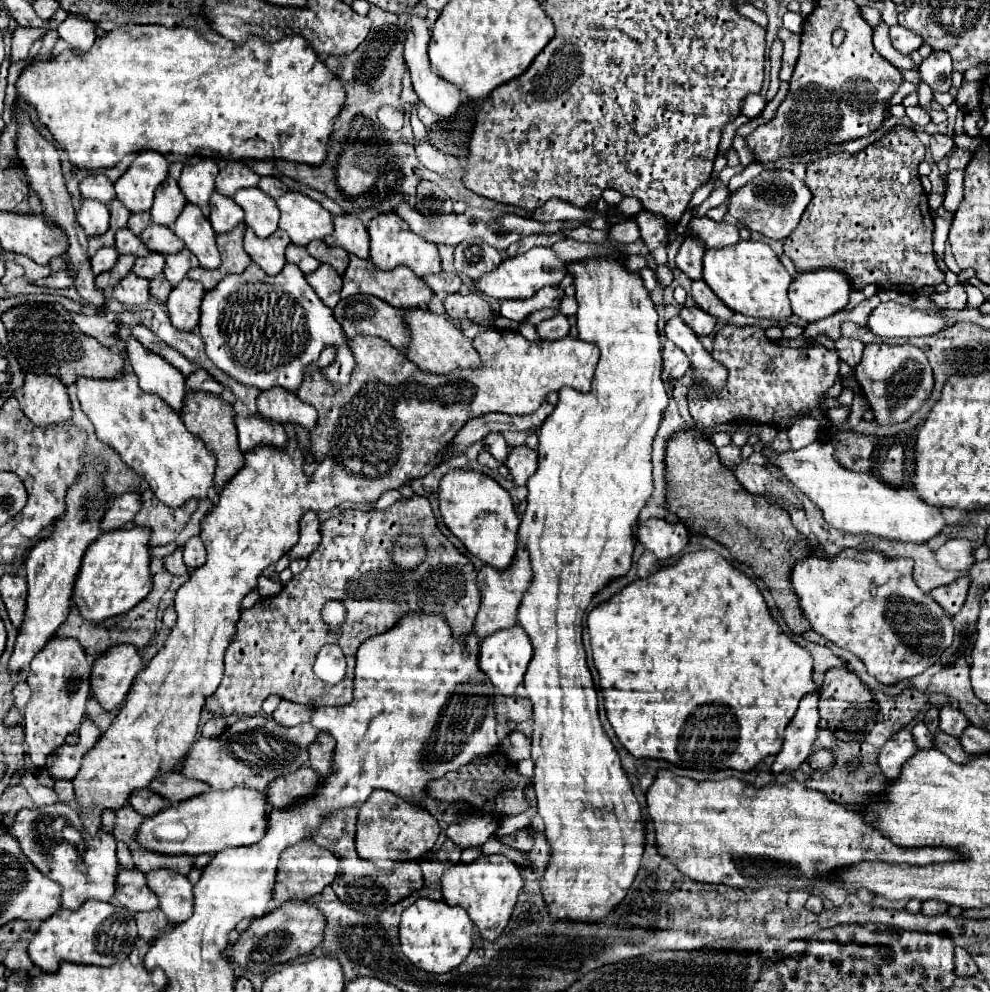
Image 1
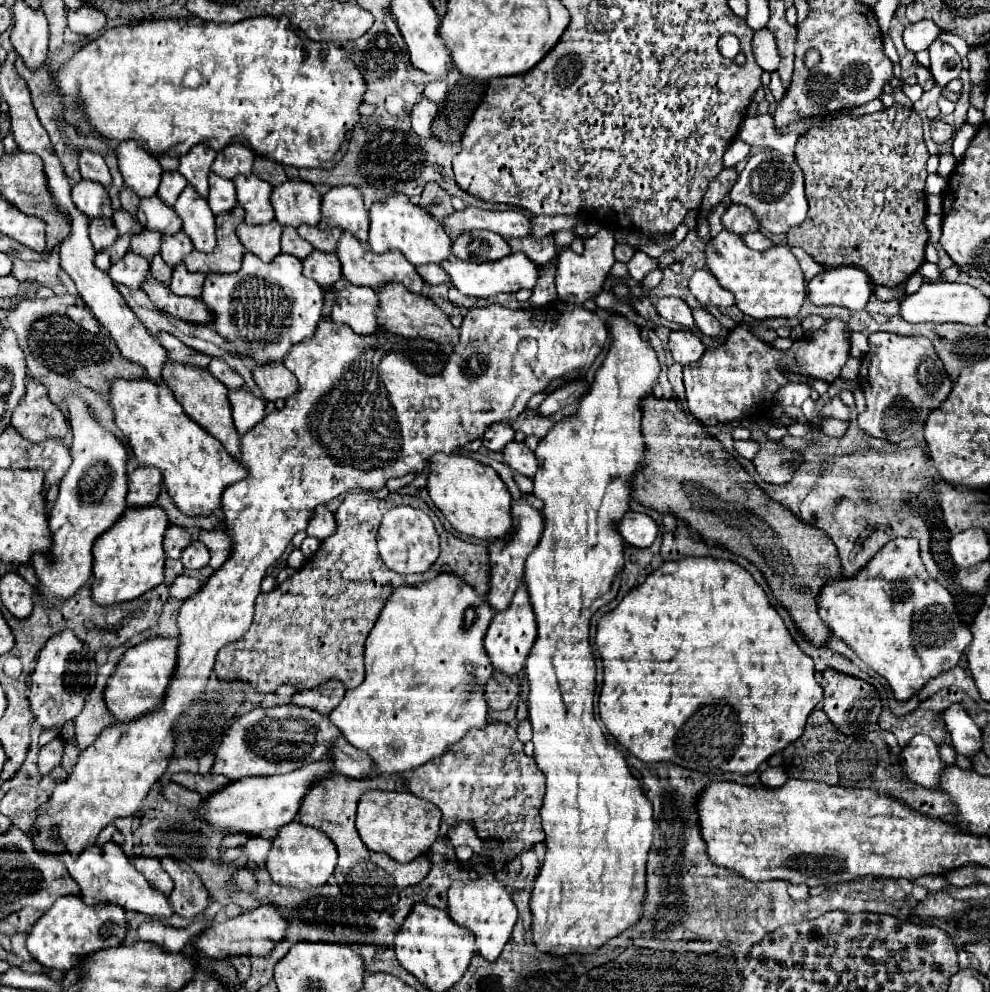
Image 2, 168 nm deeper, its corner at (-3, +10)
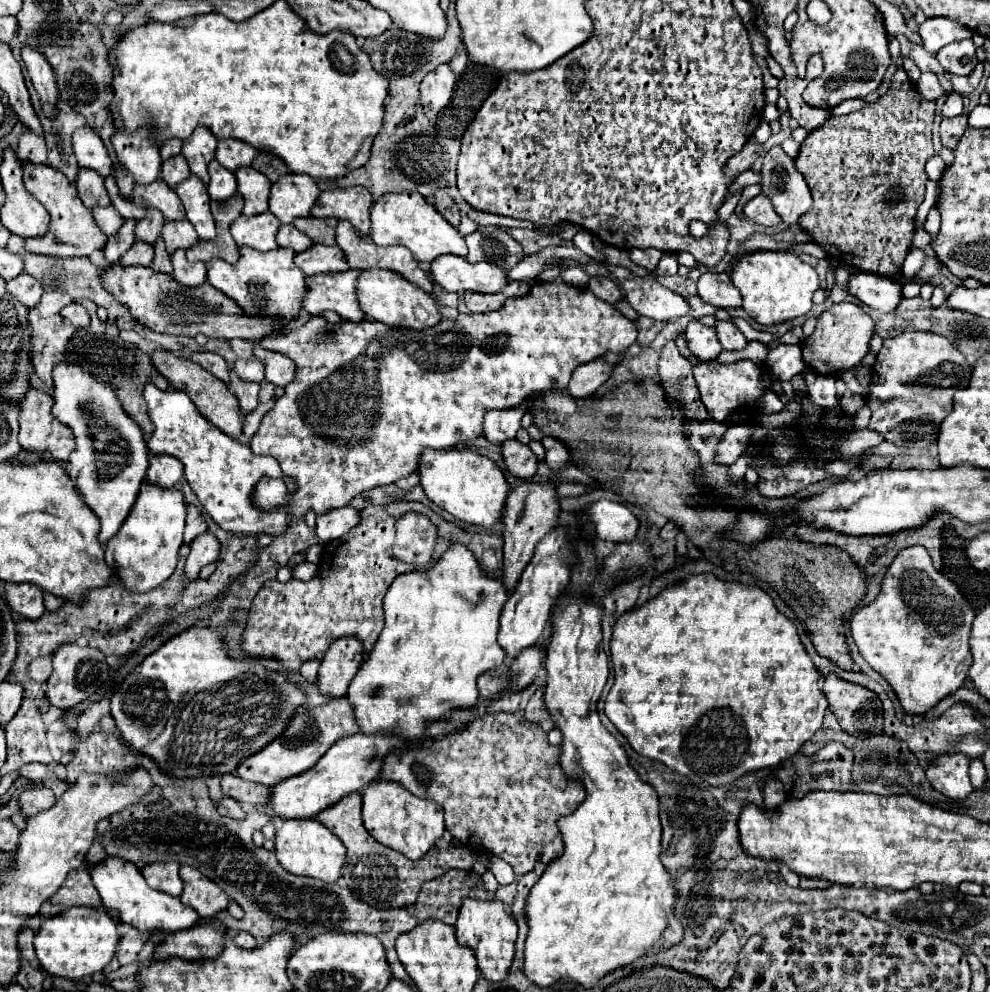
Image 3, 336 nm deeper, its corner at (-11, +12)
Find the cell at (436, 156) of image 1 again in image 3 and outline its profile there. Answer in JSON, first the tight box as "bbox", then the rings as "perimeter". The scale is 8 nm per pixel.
{"bbox":[421,63,455,111],"perimeter":[[[449,63],[439,65],[421,83],[421,103],[429,105],[433,111],[441,111],[451,99],[453,85],[455,85],[455,73],[449,67]]]}

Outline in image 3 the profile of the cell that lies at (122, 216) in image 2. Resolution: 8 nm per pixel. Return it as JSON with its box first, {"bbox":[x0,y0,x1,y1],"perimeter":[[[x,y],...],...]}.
{"bbox":[105,175,145,221],"perimeter":[[[109,175],[109,177],[105,179],[105,187],[107,187],[107,191],[109,191],[109,197],[111,197],[113,207],[121,213],[121,217],[125,217],[125,219],[137,219],[137,221],[143,217],[145,209],[141,209],[141,207],[133,205],[133,201],[131,201],[131,199],[127,199],[127,197],[123,197],[123,195],[119,193],[119,189],[117,189],[117,185],[115,185],[115,177],[113,177],[113,175]]]}

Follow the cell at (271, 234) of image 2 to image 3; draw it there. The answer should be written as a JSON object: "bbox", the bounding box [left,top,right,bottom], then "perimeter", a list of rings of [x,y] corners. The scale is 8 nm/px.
{"bbox":[231,211,279,251],"perimeter":[[[265,211],[255,217],[237,217],[231,223],[231,235],[237,245],[249,245],[257,251],[271,251],[277,247],[275,233],[279,229],[279,219]]]}

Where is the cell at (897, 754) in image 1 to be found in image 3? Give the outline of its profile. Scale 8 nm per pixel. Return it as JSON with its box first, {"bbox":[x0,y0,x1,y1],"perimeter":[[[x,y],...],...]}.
{"bbox":[925,757,973,801],"perimeter":[[[943,757],[939,765],[929,765],[925,769],[931,785],[953,801],[961,801],[971,795],[973,785],[969,781],[969,759],[959,757]]]}

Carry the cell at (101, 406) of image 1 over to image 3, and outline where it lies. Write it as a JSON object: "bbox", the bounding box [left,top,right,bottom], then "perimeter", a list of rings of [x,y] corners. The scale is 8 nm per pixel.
{"bbox":[145,385,297,535],"perimeter":[[[147,385],[145,401],[149,405],[149,417],[155,423],[155,431],[147,441],[151,453],[167,453],[177,457],[185,465],[185,477],[199,497],[203,509],[225,531],[235,535],[281,535],[289,527],[289,515],[283,509],[263,511],[255,507],[253,493],[261,477],[283,479],[287,493],[295,493],[297,485],[291,477],[285,477],[279,463],[273,457],[253,455],[249,445],[221,433],[209,423],[195,407],[195,403],[183,391],[161,391],[155,385]]]}

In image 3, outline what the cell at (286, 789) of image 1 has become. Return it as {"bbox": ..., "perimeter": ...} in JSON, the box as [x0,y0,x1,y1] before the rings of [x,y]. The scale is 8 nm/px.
{"bbox":[317,793,475,909],"perimeter":[[[351,793],[347,797],[343,797],[341,801],[337,801],[335,805],[323,809],[323,813],[317,815],[317,819],[331,829],[347,847],[347,856],[341,877],[345,881],[345,885],[361,895],[369,905],[377,907],[377,909],[391,909],[391,907],[407,907],[413,905],[419,897],[421,885],[429,879],[435,879],[443,873],[447,873],[449,869],[463,869],[469,871],[475,863],[475,855],[463,847],[463,845],[451,845],[447,849],[439,849],[433,847],[427,855],[423,855],[419,861],[411,861],[405,855],[377,843],[367,829],[363,827],[363,819],[361,819],[361,793]]]}

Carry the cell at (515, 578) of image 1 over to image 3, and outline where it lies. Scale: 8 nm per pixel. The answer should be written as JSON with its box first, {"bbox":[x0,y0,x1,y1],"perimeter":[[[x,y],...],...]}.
{"bbox":[503,481,561,591],"perimeter":[[[551,481],[549,483],[523,483],[509,493],[507,503],[505,503],[505,513],[503,513],[503,523],[505,523],[503,585],[509,591],[513,591],[513,585],[517,585],[523,569],[531,561],[537,541],[541,537],[545,537],[557,525],[559,513],[561,513],[561,505],[559,505],[559,497],[555,493],[555,483],[551,483]]]}

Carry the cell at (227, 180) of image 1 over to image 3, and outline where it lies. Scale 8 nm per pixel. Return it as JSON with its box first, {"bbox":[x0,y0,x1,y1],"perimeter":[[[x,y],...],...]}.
{"bbox":[215,139,257,171],"perimeter":[[[221,139],[215,151],[215,159],[229,171],[251,165],[255,155],[257,155],[257,149],[239,139]]]}

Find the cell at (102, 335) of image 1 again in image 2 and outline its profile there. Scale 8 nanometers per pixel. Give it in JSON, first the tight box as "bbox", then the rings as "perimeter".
{"bbox":[67,305,101,333],"perimeter":[[[71,305],[71,307],[67,309],[67,315],[69,315],[77,325],[81,325],[83,329],[87,329],[87,331],[91,331],[91,333],[101,333],[101,325],[99,325],[99,321],[87,311],[87,307]]]}

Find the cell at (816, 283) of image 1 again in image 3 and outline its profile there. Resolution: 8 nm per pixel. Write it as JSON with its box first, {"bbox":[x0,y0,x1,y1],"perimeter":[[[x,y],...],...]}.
{"bbox":[849,273,903,311],"perimeter":[[[853,273],[849,277],[849,293],[871,309],[895,311],[903,299],[903,285],[897,279],[877,273]]]}

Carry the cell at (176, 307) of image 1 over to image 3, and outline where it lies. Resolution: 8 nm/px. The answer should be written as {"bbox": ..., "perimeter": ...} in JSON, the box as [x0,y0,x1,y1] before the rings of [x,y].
{"bbox":[171,249,205,285],"perimeter":[[[177,249],[171,255],[173,277],[183,285],[201,285],[205,281],[205,263],[189,263],[185,259],[185,249]]]}

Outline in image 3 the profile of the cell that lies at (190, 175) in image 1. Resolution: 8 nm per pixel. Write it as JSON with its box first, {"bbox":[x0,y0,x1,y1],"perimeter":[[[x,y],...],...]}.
{"bbox":[181,127,217,185],"perimeter":[[[197,127],[191,133],[191,137],[183,141],[183,147],[181,147],[181,153],[185,155],[191,173],[197,175],[205,185],[209,181],[207,163],[215,157],[215,149],[217,149],[217,139],[207,127]]]}

